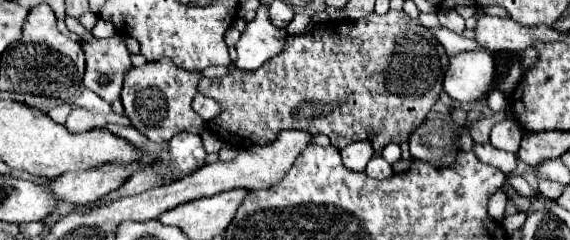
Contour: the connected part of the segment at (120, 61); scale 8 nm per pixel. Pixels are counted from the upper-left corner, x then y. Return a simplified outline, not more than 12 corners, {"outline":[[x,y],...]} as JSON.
{"outline":[[119,35],[81,41],[83,83],[113,103],[131,59]]}

